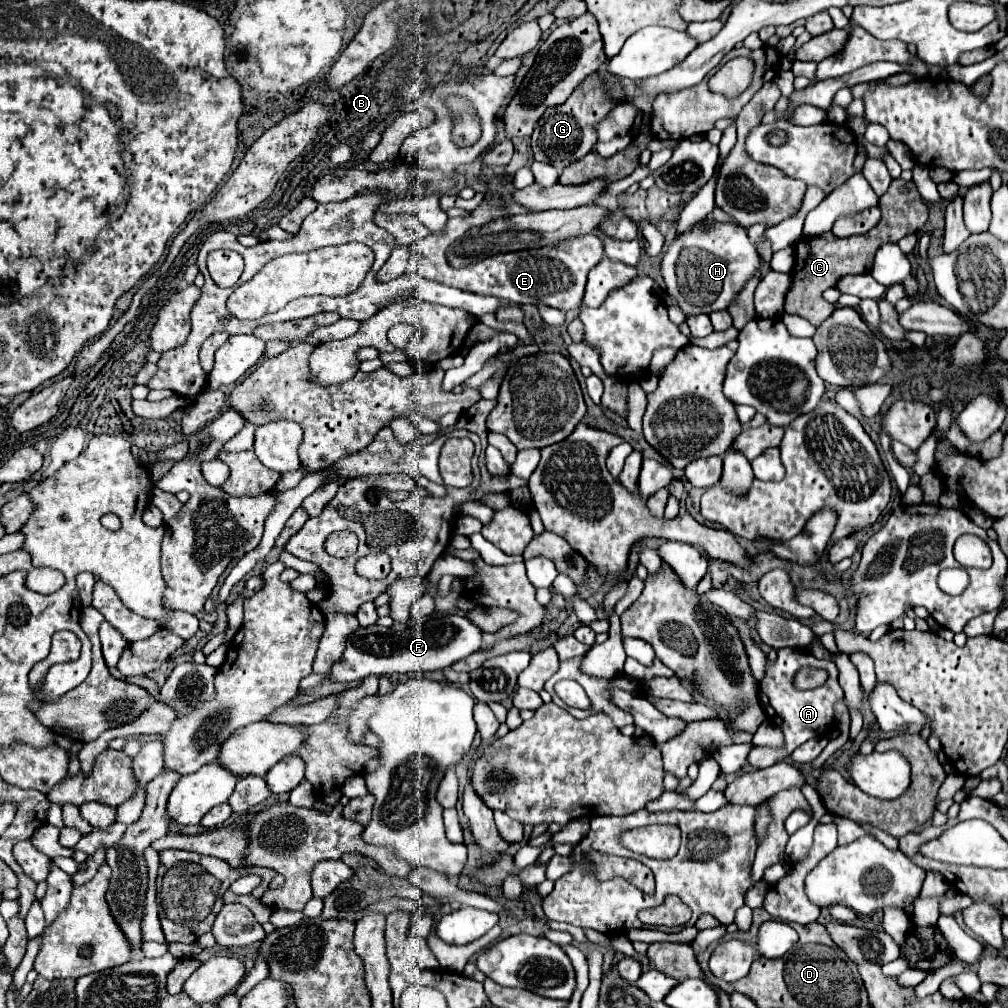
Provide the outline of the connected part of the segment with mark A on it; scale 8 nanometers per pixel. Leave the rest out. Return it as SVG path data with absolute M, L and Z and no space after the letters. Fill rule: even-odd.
M783 648L783 650L777 652L775 666L767 666L765 678L761 680L761 706L773 723L781 728L785 740L783 740L783 746L779 746L779 748L775 748L775 746L755 746L749 754L749 764L753 768L757 768L757 770L769 768L769 766L777 764L779 760L787 758L799 744L807 742L809 738L819 738L819 736L825 736L833 730L835 702L839 702L843 698L843 690L837 682L837 676L839 676L839 670L837 670L835 662L817 660L807 650ZM805 666L827 670L827 674L829 674L827 682L819 688L813 688L813 690L797 690L793 680L795 680L795 674Z

